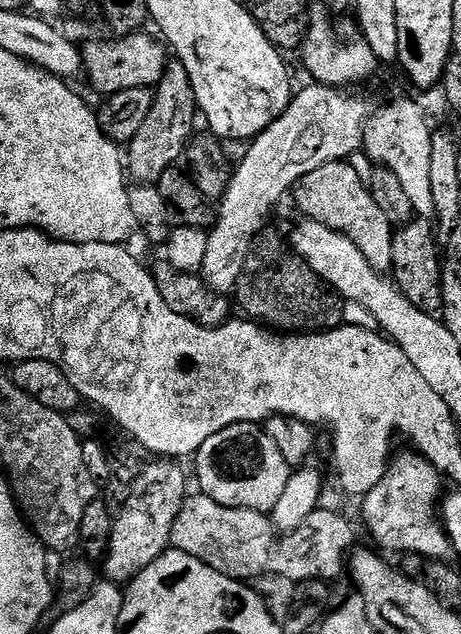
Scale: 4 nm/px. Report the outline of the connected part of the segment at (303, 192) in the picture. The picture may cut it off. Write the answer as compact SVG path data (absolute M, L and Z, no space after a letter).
M348 161L328 162L323 168L315 168L307 176L298 180L291 191L291 198L297 201L297 206L302 210L304 217L311 222L322 222L327 228L347 236L359 252L380 274L388 275L393 268L391 248L393 247L394 223L383 216L379 204L375 204L373 193L369 191L366 179L355 172Z

